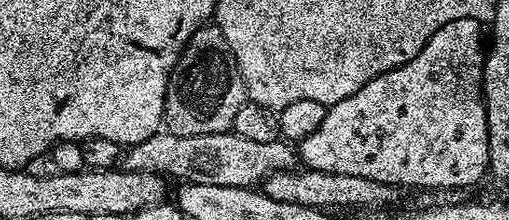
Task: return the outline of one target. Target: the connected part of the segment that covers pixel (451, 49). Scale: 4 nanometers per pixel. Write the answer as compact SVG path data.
M474 18L451 20L451 24L443 24L427 44L407 64L382 74L376 74L359 92L347 96L347 100L339 100L334 106L326 109L323 122L315 128L313 134L300 139L299 158L308 169L327 172L339 172L343 176L363 176L363 180L379 180L388 186L426 186L429 190L453 190L456 186L473 186L489 170L489 133L487 132L487 116L485 115L485 96L481 93L481 68L483 65L483 38L481 42L482 23Z

